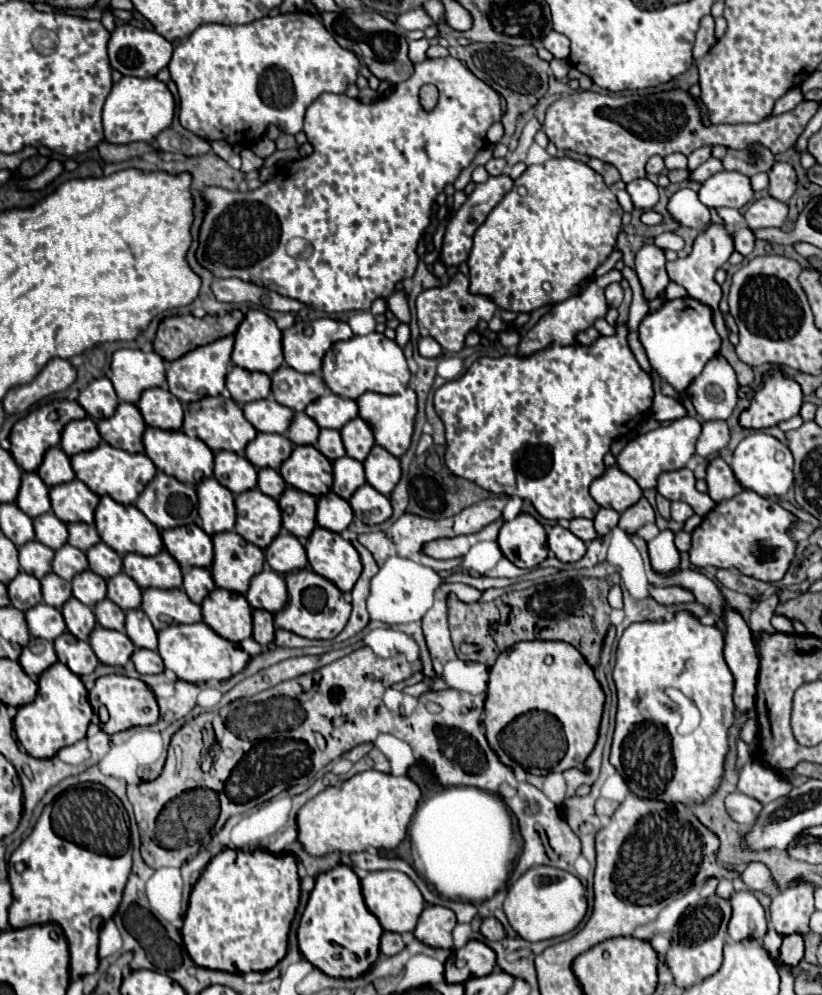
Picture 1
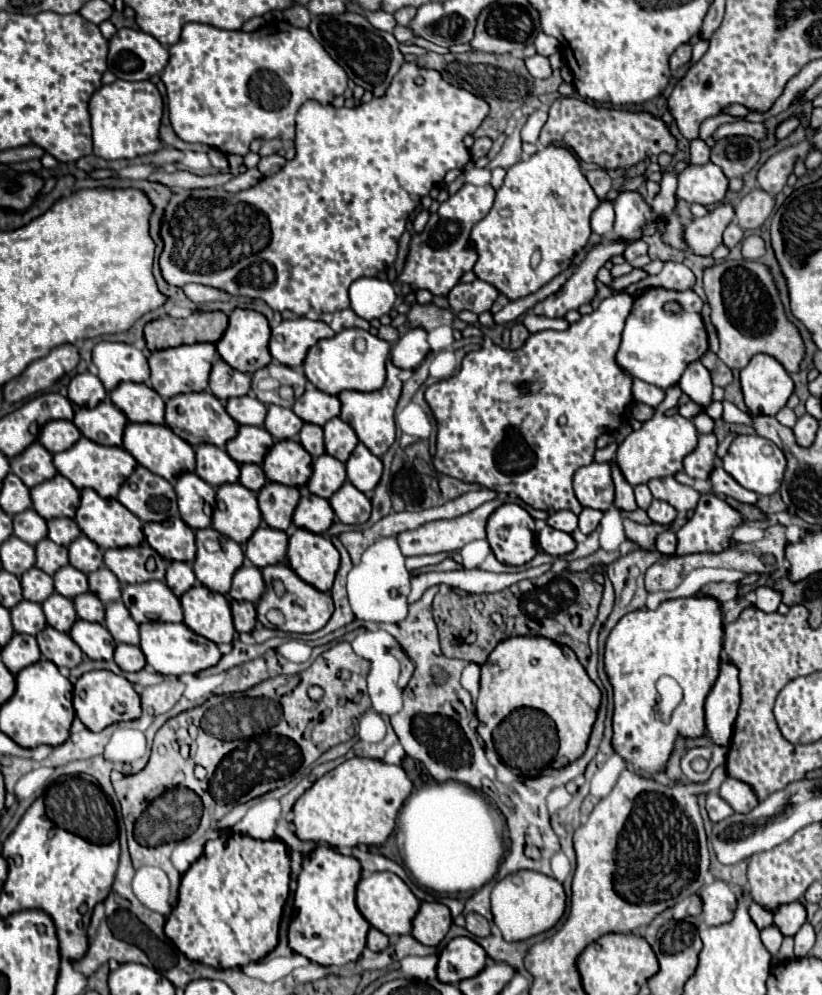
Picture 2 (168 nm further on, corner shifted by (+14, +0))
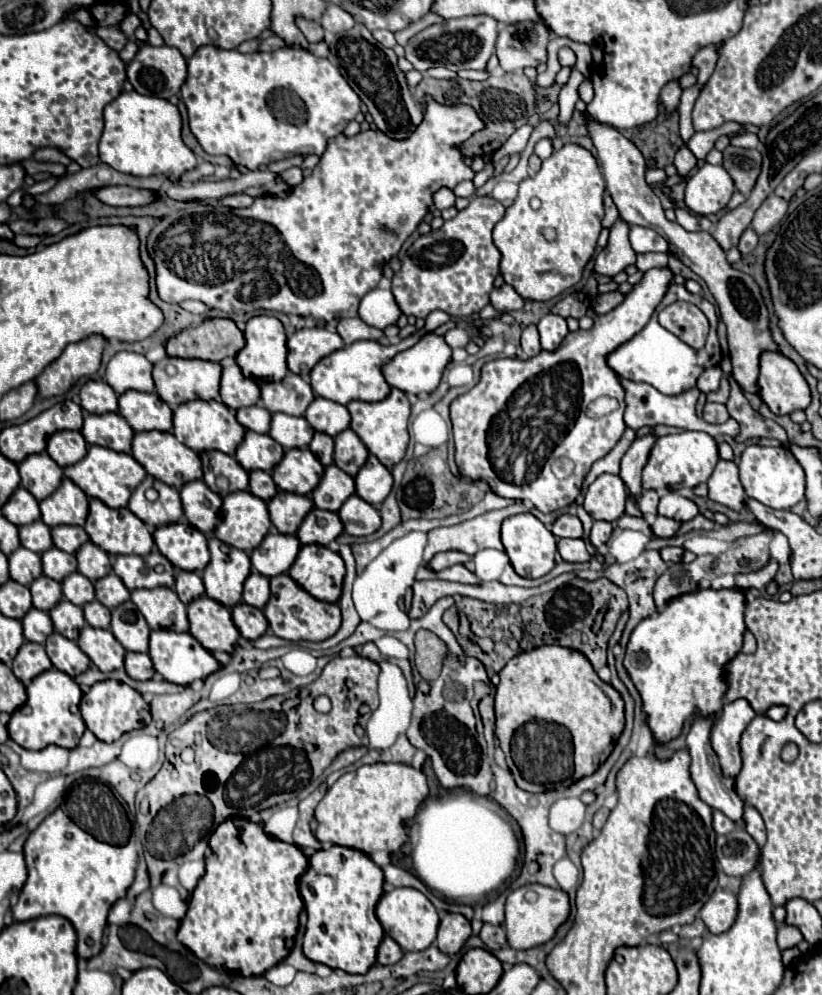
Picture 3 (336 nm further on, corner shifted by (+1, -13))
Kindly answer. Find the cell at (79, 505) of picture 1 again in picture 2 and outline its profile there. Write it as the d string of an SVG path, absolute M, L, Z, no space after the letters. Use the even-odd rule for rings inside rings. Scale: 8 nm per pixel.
M56 474L54 478L34 486L30 490L32 496L32 508L44 518L74 518L76 508L80 502L80 490L72 486L70 480L66 480L62 474Z

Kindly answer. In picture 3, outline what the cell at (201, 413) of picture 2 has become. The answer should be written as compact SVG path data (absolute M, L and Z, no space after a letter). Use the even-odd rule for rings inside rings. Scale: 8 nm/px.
M187 401L183 405L179 405L173 411L173 435L187 447L191 447L197 453L209 451L209 449L217 449L223 451L227 455L233 455L237 445L243 441L245 437L245 429L237 423L235 419L235 411L229 409L227 405L219 403L219 401Z

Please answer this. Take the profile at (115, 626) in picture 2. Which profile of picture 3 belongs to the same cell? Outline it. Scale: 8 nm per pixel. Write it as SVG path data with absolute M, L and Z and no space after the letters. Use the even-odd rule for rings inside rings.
M131 599L111 609L111 633L127 651L147 653L149 649L151 631L139 609L131 603Z

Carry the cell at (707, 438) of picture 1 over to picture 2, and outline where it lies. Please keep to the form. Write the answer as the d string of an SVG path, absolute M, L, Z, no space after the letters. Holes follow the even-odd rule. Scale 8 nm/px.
M700 434L698 446L684 458L684 472L692 478L706 480L714 466L714 460L716 460L714 452L716 452L716 436Z

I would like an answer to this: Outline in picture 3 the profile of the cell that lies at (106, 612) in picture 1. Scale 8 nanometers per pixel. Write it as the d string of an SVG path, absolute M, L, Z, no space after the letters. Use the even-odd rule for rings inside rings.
M91 601L91 603L83 605L83 613L85 613L85 621L87 621L91 627L109 629L111 613L109 613L109 609L103 607L99 601Z

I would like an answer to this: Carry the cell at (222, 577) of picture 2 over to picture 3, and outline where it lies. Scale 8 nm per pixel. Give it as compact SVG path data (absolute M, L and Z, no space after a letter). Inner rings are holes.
M217 537L209 539L209 553L211 561L203 571L205 593L231 609L241 601L243 583L251 569L249 555L241 549L225 545Z

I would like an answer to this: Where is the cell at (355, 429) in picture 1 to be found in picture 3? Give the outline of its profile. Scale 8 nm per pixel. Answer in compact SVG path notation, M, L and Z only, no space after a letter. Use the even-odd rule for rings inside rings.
M345 429L335 437L335 453L333 453L333 463L345 471L347 475L355 477L357 471L363 467L363 463L367 461L369 451L363 445L363 441L351 431Z

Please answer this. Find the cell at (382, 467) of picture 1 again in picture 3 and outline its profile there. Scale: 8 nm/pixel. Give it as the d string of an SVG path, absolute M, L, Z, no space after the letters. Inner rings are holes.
M369 455L367 463L359 471L359 477L355 475L355 491L357 479L359 479L359 497L371 505L381 505L393 487L393 477L389 469L383 467L375 455Z

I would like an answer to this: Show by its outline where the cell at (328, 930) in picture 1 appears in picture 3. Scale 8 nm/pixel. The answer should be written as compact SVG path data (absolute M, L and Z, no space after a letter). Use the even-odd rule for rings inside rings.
M333 845L311 855L309 867L299 879L299 893L307 911L303 953L331 969L367 973L383 939L383 927L375 915L375 905L383 895L381 869L357 849Z

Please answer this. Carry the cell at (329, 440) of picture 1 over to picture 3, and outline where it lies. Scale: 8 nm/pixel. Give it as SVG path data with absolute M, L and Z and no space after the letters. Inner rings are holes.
M315 433L309 449L325 467L333 463L333 437L329 437L327 433Z

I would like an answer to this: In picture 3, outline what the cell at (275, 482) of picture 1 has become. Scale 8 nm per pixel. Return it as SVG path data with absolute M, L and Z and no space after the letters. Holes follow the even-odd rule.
M251 471L249 473L249 491L263 501L269 501L277 493L277 485L273 483L271 475L265 471Z

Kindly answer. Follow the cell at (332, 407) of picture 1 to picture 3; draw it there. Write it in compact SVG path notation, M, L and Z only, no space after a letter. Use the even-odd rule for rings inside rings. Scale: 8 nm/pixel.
M315 397L315 401L305 411L305 419L311 423L311 427L315 431L327 433L331 437L345 431L349 427L349 421L351 421L345 405L323 399L323 397Z

